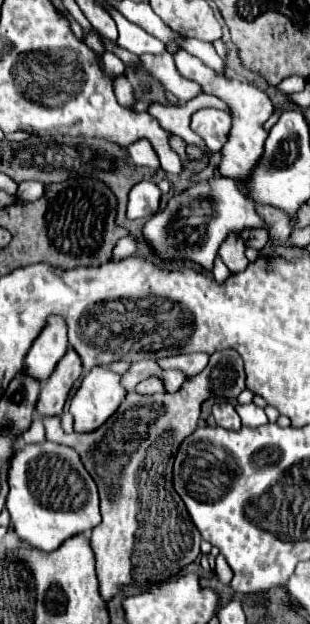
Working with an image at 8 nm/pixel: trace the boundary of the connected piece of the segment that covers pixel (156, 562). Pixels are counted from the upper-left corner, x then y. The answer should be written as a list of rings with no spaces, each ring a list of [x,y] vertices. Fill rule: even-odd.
[[[232,348],[216,352],[210,356],[208,366],[196,376],[184,382],[184,386],[176,394],[152,394],[142,396],[138,392],[128,392],[120,408],[110,416],[110,420],[88,434],[66,434],[60,426],[60,416],[46,416],[46,438],[52,442],[66,444],[74,448],[84,464],[84,468],[94,478],[98,492],[100,492],[100,510],[102,522],[92,530],[92,550],[96,554],[96,576],[98,576],[98,590],[100,596],[110,602],[124,586],[134,584],[152,584],[158,578],[172,578],[182,568],[192,564],[200,556],[200,532],[190,520],[186,504],[178,496],[172,484],[172,464],[178,452],[178,446],[190,436],[200,420],[200,406],[204,400],[212,396],[212,388],[226,388],[226,392],[234,392],[234,398],[244,390],[244,362],[240,354]]]

